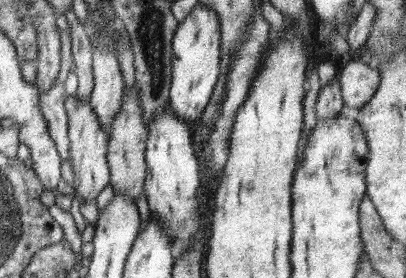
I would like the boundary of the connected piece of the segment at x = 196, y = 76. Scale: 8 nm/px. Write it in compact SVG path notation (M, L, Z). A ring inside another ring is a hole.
M199 3L180 24L172 38L172 80L169 102L172 112L184 122L199 122L210 102L220 74L220 20Z

